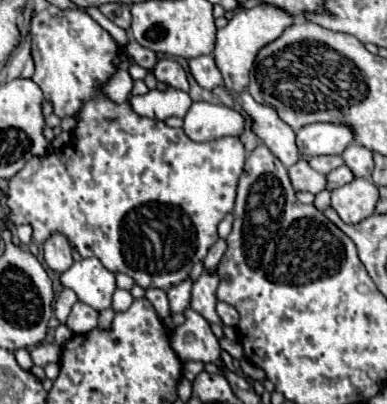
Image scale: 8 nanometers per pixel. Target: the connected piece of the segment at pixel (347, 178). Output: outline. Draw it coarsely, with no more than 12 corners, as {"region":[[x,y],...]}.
{"region":[[347,165],[327,175],[327,189],[333,191],[355,177]]}

